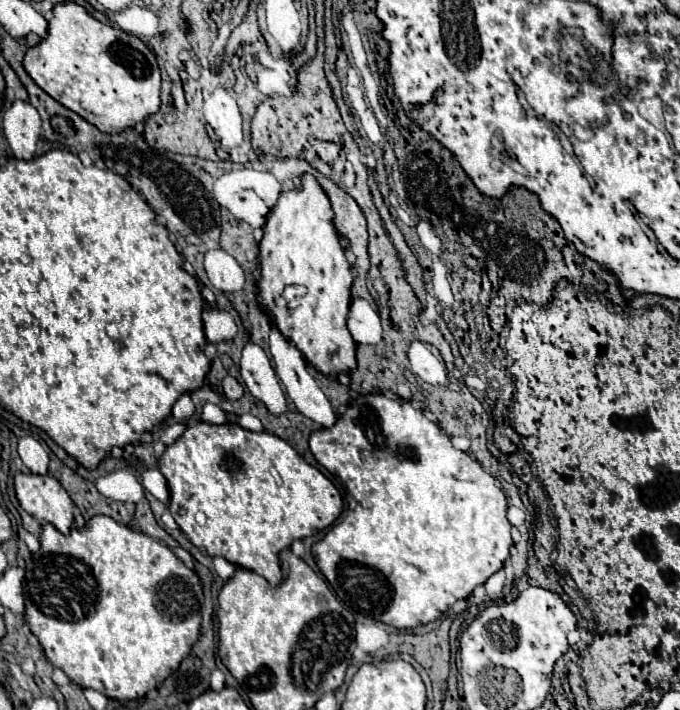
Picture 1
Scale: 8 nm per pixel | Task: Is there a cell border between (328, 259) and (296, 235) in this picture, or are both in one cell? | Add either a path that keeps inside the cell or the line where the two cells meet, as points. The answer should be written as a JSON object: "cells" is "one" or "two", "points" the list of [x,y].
{"cells":"one","points":[[316,243]]}

